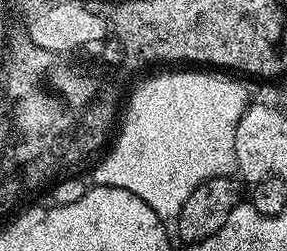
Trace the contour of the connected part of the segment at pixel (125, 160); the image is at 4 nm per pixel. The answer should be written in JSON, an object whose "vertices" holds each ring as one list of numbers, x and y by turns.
{"vertices":[[213,70,158,72,161,72,158,76,132,89,133,97,131,92,123,108,119,131,103,159,92,169,91,177,94,185,131,190,131,194,143,198,143,202,147,202,159,217,175,218,179,210,183,210,183,202,187,202,187,198,191,198,191,194,195,194,203,182,216,176,228,176,236,169,235,134,241,115,251,103,251,97,248,90,237,81,240,79,229,74,218,74]]}

